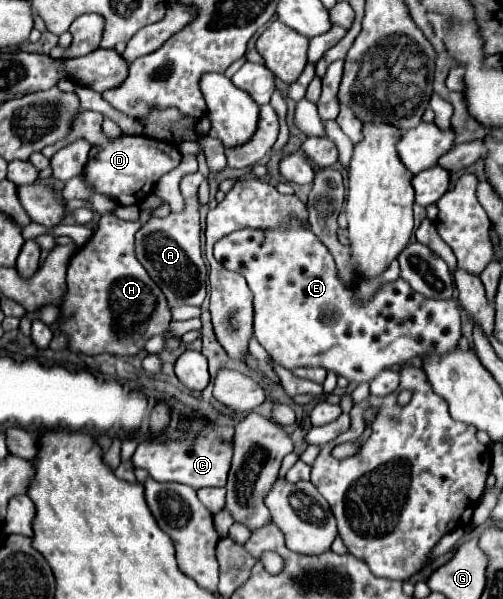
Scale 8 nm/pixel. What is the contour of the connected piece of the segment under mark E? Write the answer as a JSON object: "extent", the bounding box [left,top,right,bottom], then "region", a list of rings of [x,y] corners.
{"extent":[215,216,461,384],"region":[[[291,216],[287,226],[277,226],[277,228],[269,228],[269,230],[243,228],[243,230],[237,230],[237,232],[221,238],[215,244],[215,258],[227,270],[233,270],[233,272],[239,272],[239,274],[245,276],[245,280],[247,280],[247,284],[249,284],[249,288],[251,288],[251,292],[255,296],[255,300],[253,300],[253,306],[255,306],[255,338],[269,352],[271,360],[275,364],[287,368],[287,370],[293,370],[293,368],[299,368],[299,366],[305,366],[305,368],[325,368],[325,370],[335,372],[337,376],[347,378],[349,382],[361,384],[361,382],[371,382],[379,372],[389,370],[391,366],[405,366],[405,364],[409,364],[415,358],[429,356],[431,352],[435,352],[435,354],[447,354],[447,352],[451,352],[451,350],[455,350],[459,346],[459,340],[461,340],[461,318],[459,318],[459,304],[453,298],[447,298],[447,302],[433,300],[433,298],[423,298],[423,294],[411,290],[411,286],[407,286],[407,282],[403,282],[403,278],[399,278],[395,282],[383,284],[377,292],[373,292],[373,296],[367,302],[359,302],[359,298],[355,296],[355,290],[345,286],[345,282],[339,278],[337,266],[335,266],[335,260],[333,260],[331,252],[325,248],[325,244],[319,242],[319,238],[311,232],[311,228],[305,226],[295,216]]]}

